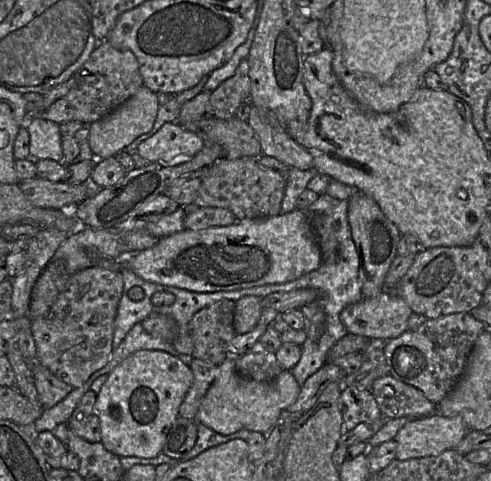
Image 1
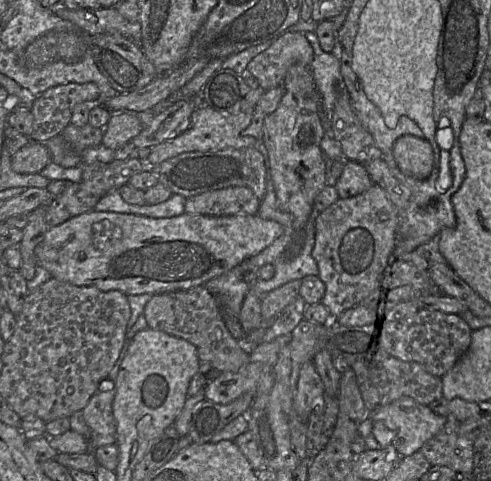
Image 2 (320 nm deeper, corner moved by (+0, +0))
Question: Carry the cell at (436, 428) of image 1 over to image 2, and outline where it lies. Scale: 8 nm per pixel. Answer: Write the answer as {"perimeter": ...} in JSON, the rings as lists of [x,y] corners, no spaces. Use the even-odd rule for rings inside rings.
{"perimeter":[[[402,397],[369,414],[373,422],[382,422],[394,434],[394,453],[407,457],[419,451],[445,425],[446,417],[434,413],[427,405],[422,405],[410,397]]]}

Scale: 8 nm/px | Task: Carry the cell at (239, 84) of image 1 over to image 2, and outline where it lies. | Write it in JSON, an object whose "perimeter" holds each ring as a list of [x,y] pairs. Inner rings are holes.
{"perimeter":[[[284,32],[265,51],[256,55],[244,72],[252,75],[265,92],[282,86],[287,70],[294,64],[311,66],[314,51],[309,41],[301,32]]]}

